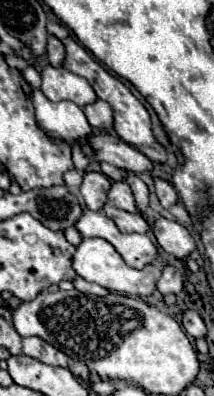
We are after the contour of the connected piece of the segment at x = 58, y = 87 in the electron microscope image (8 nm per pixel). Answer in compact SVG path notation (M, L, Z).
M50 64L42 70L42 88L40 90L52 102L70 100L70 102L78 104L80 108L86 104L92 104L96 100L92 86L84 78L80 78L78 74L72 74L70 70L54 68Z

